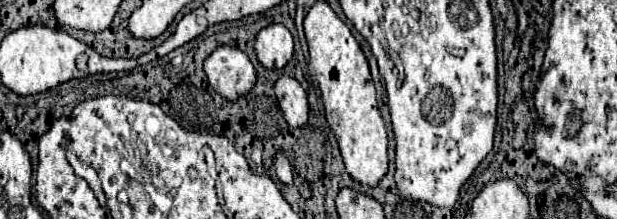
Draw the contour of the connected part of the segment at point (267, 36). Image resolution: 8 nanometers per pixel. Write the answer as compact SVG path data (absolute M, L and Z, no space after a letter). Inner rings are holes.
M282 23L268 25L256 35L254 49L264 67L282 69L294 55L292 33Z

